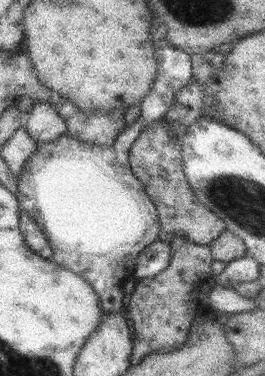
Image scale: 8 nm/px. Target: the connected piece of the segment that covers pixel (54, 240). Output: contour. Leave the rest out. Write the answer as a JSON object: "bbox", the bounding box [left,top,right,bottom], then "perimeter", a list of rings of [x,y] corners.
{"bbox":[16,39,194,313],"perimeter":[[[166,39],[154,40],[154,52],[158,70],[153,80],[150,92],[139,102],[140,114],[138,118],[126,125],[112,144],[97,145],[71,137],[64,132],[54,140],[37,143],[34,152],[24,162],[17,174],[16,194],[19,212],[25,212],[44,233],[53,253],[50,260],[59,266],[80,276],[92,287],[104,313],[117,312],[122,306],[120,286],[124,280],[132,276],[132,269],[136,264],[136,257],[151,242],[157,240],[160,234],[160,221],[153,200],[146,194],[141,182],[132,174],[129,165],[129,148],[136,140],[143,126],[161,118],[172,104],[176,90],[194,80],[190,55],[174,45],[168,44]]]}

